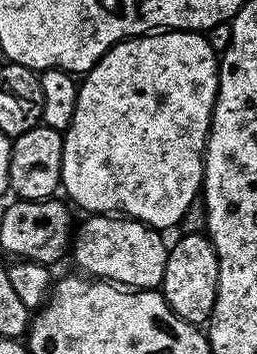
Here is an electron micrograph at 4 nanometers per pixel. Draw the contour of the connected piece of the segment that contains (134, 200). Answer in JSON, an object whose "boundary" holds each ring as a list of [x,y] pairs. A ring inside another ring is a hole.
{"boundary":[[[156,30],[151,34],[134,36],[114,45],[79,81],[78,106],[74,110],[70,126],[64,132],[62,150],[60,183],[63,191],[68,191],[67,199],[77,209],[85,208],[85,213],[88,214],[123,214],[133,220],[141,220],[143,224],[157,230],[175,229],[186,214],[187,207],[198,197],[204,182],[204,146],[208,143],[208,127],[212,124],[212,111],[216,105],[216,91],[219,85],[218,54],[210,46],[207,35],[179,30]]]}

